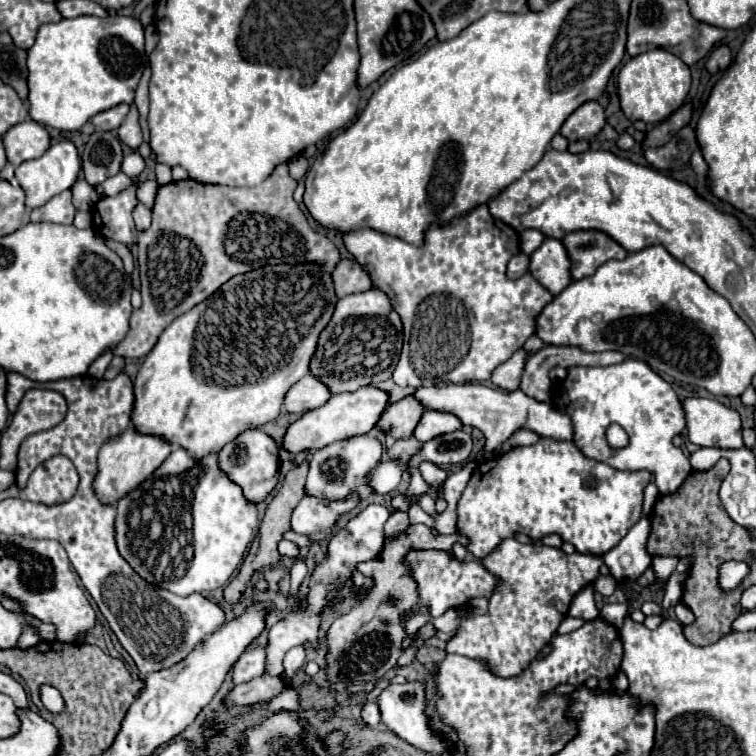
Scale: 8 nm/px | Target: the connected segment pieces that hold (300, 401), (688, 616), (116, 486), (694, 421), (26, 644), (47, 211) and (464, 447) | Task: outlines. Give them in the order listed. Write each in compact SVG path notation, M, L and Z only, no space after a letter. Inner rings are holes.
M305 375L301 381L297 381L289 393L285 395L285 409L289 413L307 413L311 409L321 407L331 397L329 387L321 383L315 375Z
M681 601L675 605L675 615L677 615L677 621L683 623L683 625L691 625L695 621L693 613L689 611L689 607L685 607L685 603L681 603Z
M127 427L121 435L109 437L99 451L99 475L95 479L95 493L103 503L115 503L129 491L137 489L173 451L159 435L143 435L135 427Z
M687 397L683 401L683 413L687 421L687 437L693 445L721 449L743 447L741 417L735 409L717 399Z
M27 627L27 629L25 629L25 633L21 635L21 639L19 639L17 647L19 647L19 649L29 649L29 647L37 645L39 641L41 641L41 637L37 635L37 631L35 631L35 629L31 629L31 627Z
M63 191L47 201L43 207L31 211L31 221L49 221L49 223L63 223L71 225L75 217L75 207L71 203L71 191Z
M459 429L423 443L421 451L409 459L409 465L417 467L421 461L431 461L435 465L461 465L469 459L471 447L471 435Z

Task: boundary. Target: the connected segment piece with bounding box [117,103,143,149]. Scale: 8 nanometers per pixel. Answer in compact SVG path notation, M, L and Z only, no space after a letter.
M135 103L131 105L131 111L129 111L125 123L119 127L117 133L119 133L121 143L125 143L131 149L137 149L143 143L141 129L139 129L139 123L137 123L137 107L135 107Z

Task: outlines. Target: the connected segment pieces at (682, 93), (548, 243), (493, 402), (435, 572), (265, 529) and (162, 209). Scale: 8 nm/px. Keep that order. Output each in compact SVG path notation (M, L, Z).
M653 49L633 57L627 65L621 67L617 77L621 111L625 113L627 119L631 121L641 119L645 123L661 123L673 111L677 111L683 105L689 87L691 87L689 67L677 55L665 49Z
M545 239L543 245L531 255L529 273L551 293L559 295L573 279L569 275L569 255L557 239Z
M465 383L465 385L445 385L445 387L425 387L417 389L415 397L425 405L425 409L437 409L437 411L447 411L453 413L461 419L463 425L471 425L483 431L487 437L487 449L481 449L473 459L481 463L485 453L491 453L499 449L515 431L531 429L539 433L541 437L551 437L551 439L573 439L573 425L571 419L555 409L551 403L541 403L533 397L527 397L523 391L501 391L501 389L491 389L481 383Z
M431 549L409 551L405 561L411 565L411 573L419 583L419 605L429 605L433 615L441 615L449 607L465 607L465 603L473 597L491 597L497 585L497 577L491 575L475 557L469 557L465 563L461 563L451 559L447 551Z
M303 461L299 467L295 467L293 471L289 471L289 473L285 475L281 489L275 493L273 501L269 503L269 507L267 507L267 511L265 511L265 515L263 515L263 523L261 523L261 527L259 527L259 535L255 537L255 541L253 541L253 545L251 545L251 549L249 549L249 555L245 557L245 561L243 561L243 565L241 565L239 575L237 575L237 577L227 585L227 589L225 589L225 601L227 601L227 603L237 603L237 601L239 601L239 597L243 595L243 591L245 591L245 587L247 587L247 583L249 583L249 579L251 579L251 575L253 575L255 569L269 567L269 565L273 565L273 563L277 563L277 561L281 559L281 555L279 555L279 551L277 551L277 543L281 541L283 533L291 529L289 517L291 517L293 509L297 507L297 503L301 501L301 497L303 497L303 493L305 493L307 469L309 469L309 465L307 465L307 461Z
M285 163L277 165L275 171L259 185L247 187L223 187L223 185L203 185L193 179L167 183L157 189L153 205L153 223L149 229L137 235L137 263L141 271L141 297L143 307L133 311L131 329L127 337L117 345L117 355L121 357L145 357L157 343L161 331L179 315L193 309L197 303L213 295L225 281L237 273L247 273L265 265L277 263L303 263L317 261L333 269L339 263L337 247L321 233L317 233L299 205L293 201L293 191L297 181L289 175Z

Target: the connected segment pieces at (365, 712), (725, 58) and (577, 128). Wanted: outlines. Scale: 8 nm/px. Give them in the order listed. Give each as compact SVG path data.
M365 703L363 709L361 709L361 717L363 717L363 721L371 728L377 727L379 721L381 721L381 715L379 715L379 709L377 709L375 703Z
M719 45L707 59L705 67L709 73L717 73L717 71L723 71L727 69L731 63L731 49L727 45Z
M587 101L569 115L569 119L561 127L561 135L569 141L589 139L597 135L603 129L603 125L605 125L603 107L597 101Z

